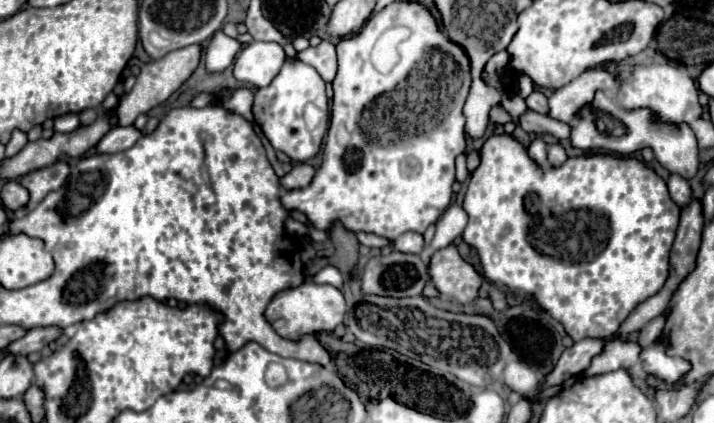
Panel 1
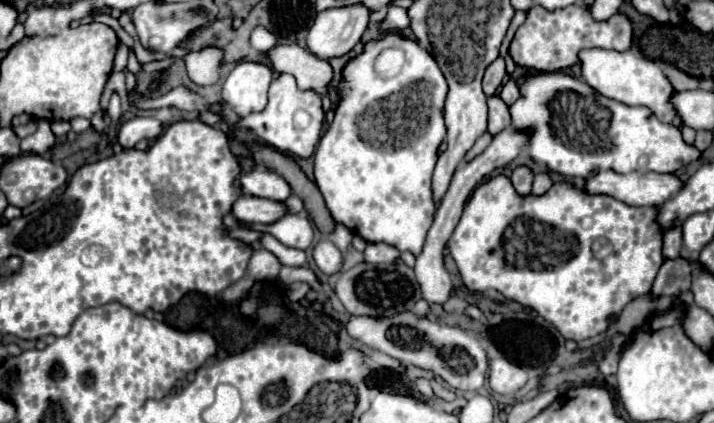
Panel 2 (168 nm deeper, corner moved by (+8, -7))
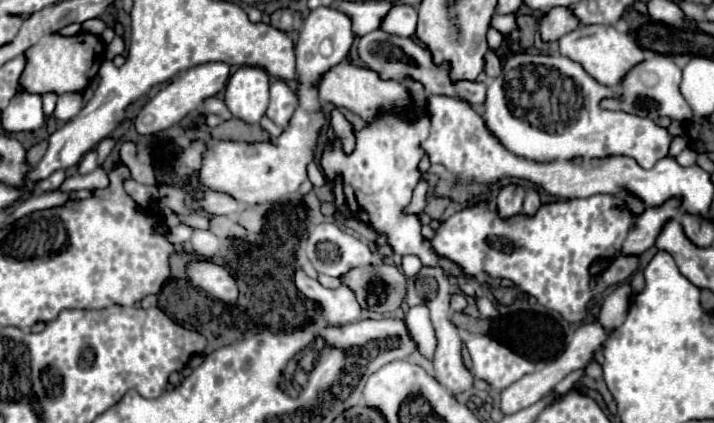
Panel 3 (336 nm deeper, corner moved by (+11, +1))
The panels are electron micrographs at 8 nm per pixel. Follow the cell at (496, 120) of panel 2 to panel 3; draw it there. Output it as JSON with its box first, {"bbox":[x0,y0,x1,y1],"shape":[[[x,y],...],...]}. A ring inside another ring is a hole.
{"bbox":[359,30,487,104],"shape":[[[373,30],[365,36],[361,36],[359,40],[359,56],[363,58],[363,62],[373,68],[375,72],[379,72],[381,78],[397,78],[403,80],[405,76],[411,76],[419,82],[423,82],[425,90],[429,94],[445,94],[445,96],[455,96],[461,100],[467,100],[471,104],[485,104],[485,94],[487,94],[487,84],[483,82],[461,82],[461,84],[451,84],[449,76],[447,76],[447,64],[443,66],[435,66],[429,50],[419,46],[417,42],[413,42],[411,38],[399,38],[399,36],[389,36],[381,30]]]}

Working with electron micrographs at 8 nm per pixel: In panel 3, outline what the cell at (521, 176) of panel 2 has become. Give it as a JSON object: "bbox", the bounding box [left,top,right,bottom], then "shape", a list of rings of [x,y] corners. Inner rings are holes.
{"bbox":[497,184,525,216],"shape":[[[507,184],[497,196],[497,210],[501,216],[513,216],[521,212],[525,190],[519,184]]]}

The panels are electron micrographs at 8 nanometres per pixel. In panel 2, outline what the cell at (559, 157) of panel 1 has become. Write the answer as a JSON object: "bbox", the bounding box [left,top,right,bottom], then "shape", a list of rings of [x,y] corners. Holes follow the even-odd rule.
{"bbox":[532,174,552,196],"shape":[[[538,174],[534,178],[534,184],[532,184],[532,196],[542,196],[544,192],[548,192],[548,188],[552,186],[552,180],[548,174]]]}

